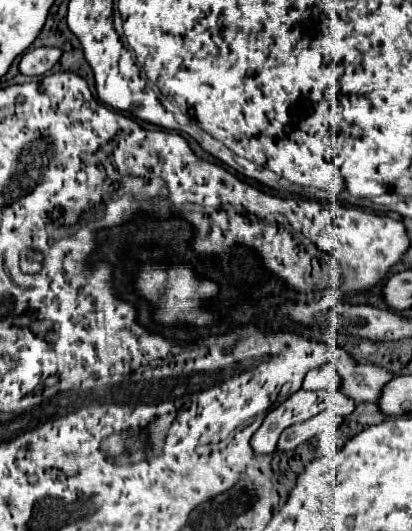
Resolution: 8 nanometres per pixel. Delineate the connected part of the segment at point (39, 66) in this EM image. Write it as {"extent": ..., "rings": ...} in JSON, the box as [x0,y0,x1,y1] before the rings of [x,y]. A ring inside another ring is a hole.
{"extent":[19,48,61,76],"rings":[[[35,48],[27,52],[19,62],[19,72],[25,76],[41,76],[49,72],[61,58],[59,48]]]}

